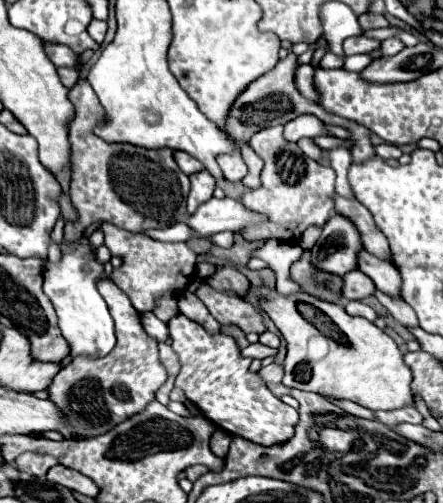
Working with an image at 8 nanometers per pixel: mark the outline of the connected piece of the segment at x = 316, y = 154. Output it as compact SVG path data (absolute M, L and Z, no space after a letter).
M303 137L303 139L299 139L299 141L297 141L297 145L303 149L303 153L305 153L307 157L311 157L311 159L315 159L315 161L319 161L319 159L321 159L321 155L323 155L321 147L319 147L313 139Z

